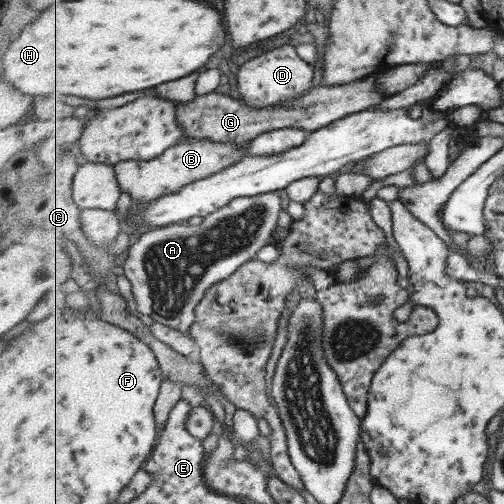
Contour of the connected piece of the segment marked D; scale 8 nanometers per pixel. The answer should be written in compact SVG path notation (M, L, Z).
M290 42L265 51L239 66L236 71L236 82L240 97L248 101L248 104L259 108L299 98L313 88L315 70L311 67L312 64L299 56L296 47L296 44Z

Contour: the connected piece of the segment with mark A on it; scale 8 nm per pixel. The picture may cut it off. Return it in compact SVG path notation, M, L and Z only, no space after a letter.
M279 192L239 197L217 213L204 217L198 226L173 224L142 234L122 261L124 275L132 282L139 312L191 337L192 324L196 322L196 308L208 290L235 274L245 263L255 259L261 249L268 246L269 237L277 228L281 210L283 211L283 204Z

